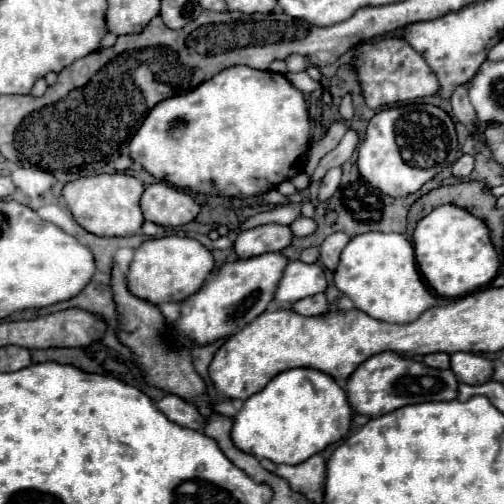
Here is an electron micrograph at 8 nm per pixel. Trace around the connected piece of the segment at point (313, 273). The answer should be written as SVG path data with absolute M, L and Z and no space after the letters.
M295 260L285 268L285 274L275 292L275 300L293 304L301 298L325 292L325 288L327 280L319 264L305 264L301 260Z

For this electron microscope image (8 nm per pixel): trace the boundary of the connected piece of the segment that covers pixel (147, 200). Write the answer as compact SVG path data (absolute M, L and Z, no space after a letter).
M155 182L145 188L141 196L141 210L145 220L175 228L191 222L199 214L199 204L189 194L165 182Z

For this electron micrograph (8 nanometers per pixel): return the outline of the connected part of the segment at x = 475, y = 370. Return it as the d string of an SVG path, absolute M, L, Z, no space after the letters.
M455 352L451 354L451 370L465 384L485 384L493 376L493 362L481 354Z

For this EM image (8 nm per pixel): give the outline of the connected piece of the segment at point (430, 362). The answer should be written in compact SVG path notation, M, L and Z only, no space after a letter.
M427 354L423 358L423 364L429 366L429 368L437 368L437 370L447 370L449 368L449 354Z

